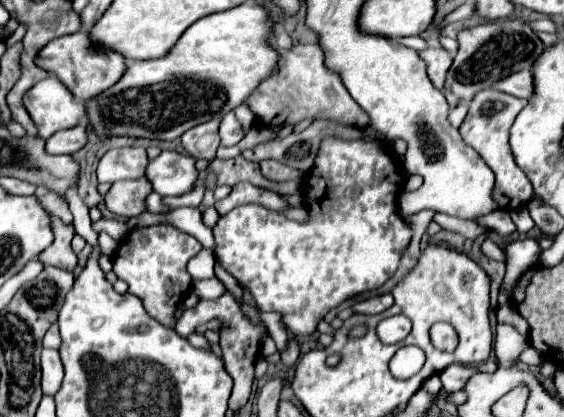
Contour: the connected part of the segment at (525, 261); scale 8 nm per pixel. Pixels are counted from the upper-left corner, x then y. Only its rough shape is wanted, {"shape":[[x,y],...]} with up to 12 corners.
{"shape":[[536,238],[506,246],[506,276],[498,308],[510,304],[516,280],[538,264]]}

